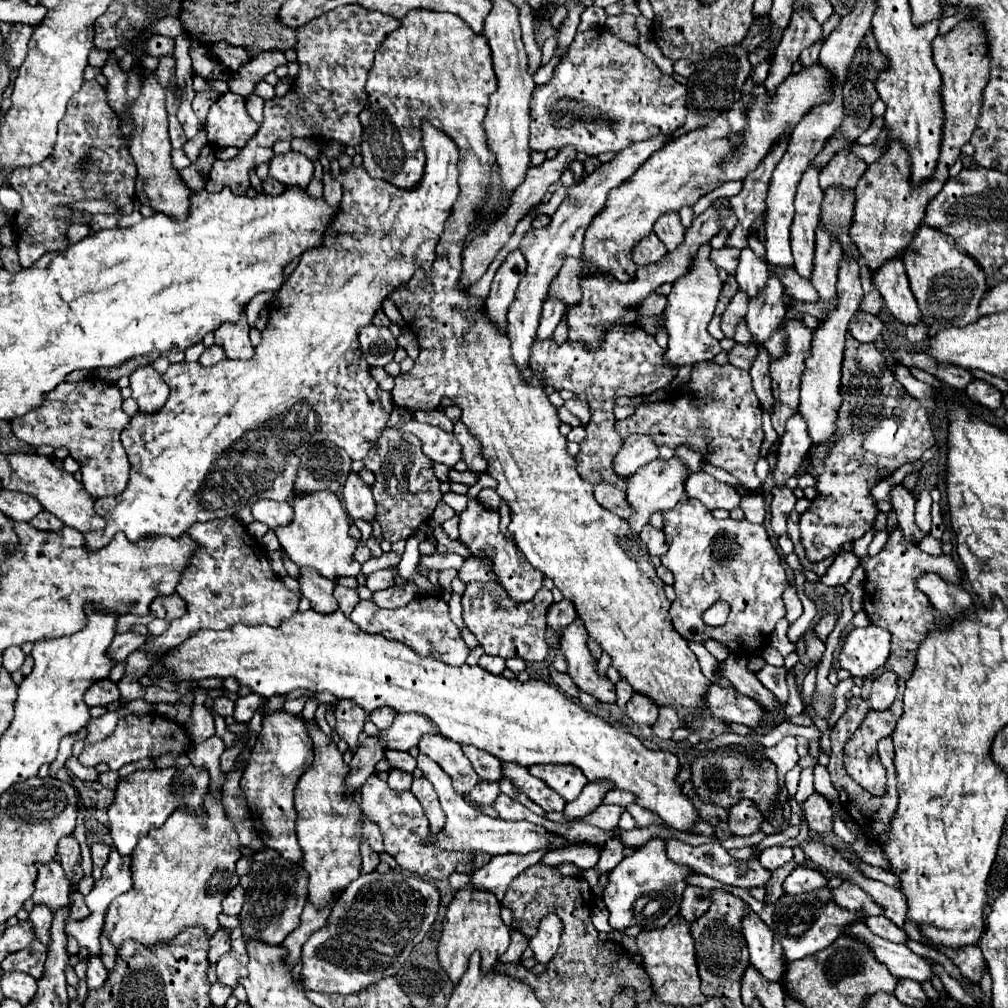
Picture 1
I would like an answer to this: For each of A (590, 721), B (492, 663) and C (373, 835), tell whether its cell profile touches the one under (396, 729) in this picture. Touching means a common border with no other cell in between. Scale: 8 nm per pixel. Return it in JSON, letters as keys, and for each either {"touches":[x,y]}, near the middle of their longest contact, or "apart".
{"A":{"touches":[420,716]},"B":"apart","C":"apart"}

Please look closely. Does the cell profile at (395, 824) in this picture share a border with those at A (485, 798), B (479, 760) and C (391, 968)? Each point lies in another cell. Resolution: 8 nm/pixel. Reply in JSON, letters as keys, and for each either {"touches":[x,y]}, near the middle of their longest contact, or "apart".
{"A":"apart","B":"apart","C":{"touches":[423,877]}}

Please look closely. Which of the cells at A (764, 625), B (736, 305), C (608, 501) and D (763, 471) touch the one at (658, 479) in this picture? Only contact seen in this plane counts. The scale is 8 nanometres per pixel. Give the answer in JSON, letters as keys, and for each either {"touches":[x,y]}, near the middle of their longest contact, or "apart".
{"A":{"touches":[674,505]},"B":"apart","C":{"touches":[629,505]},"D":"apart"}

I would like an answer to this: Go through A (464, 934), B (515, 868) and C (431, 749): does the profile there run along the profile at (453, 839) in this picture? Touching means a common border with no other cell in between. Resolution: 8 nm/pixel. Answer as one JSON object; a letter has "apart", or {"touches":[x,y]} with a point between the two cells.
{"A":"apart","B":{"touches":[520,853]},"C":{"touches":[443,771]}}

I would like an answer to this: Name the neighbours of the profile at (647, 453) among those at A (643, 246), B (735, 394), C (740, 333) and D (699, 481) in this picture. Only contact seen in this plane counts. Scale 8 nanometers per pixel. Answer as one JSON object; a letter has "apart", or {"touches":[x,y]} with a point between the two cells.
{"A":"apart","B":{"touches":[645,435]},"C":"apart","D":"apart"}

